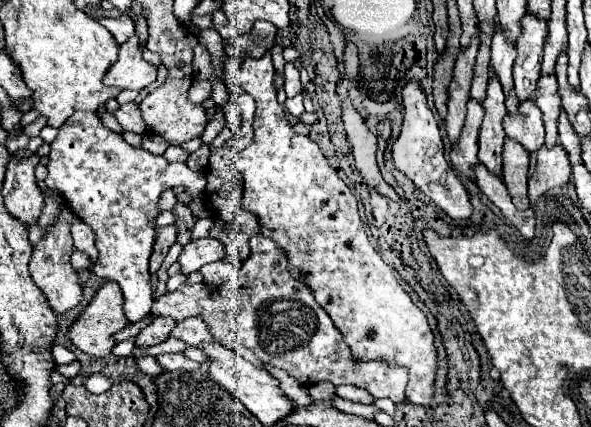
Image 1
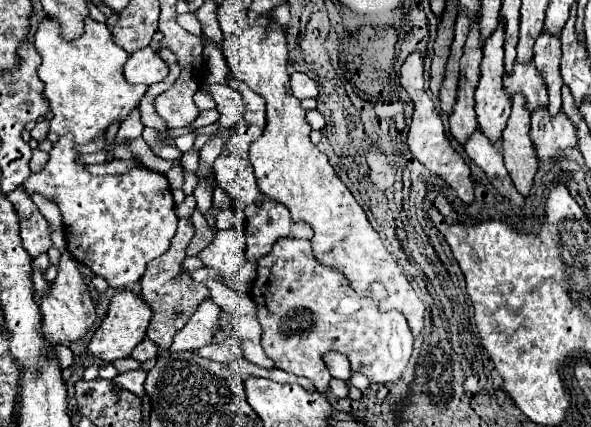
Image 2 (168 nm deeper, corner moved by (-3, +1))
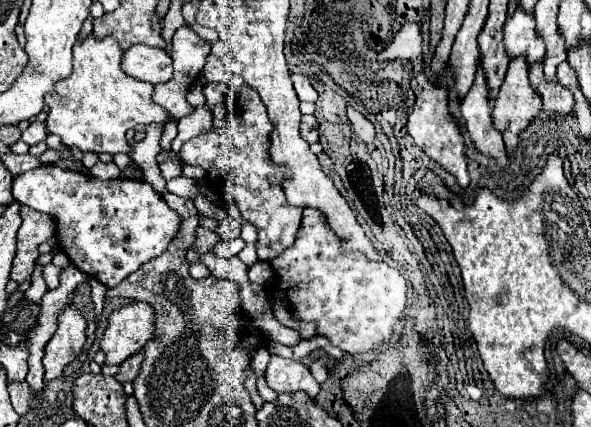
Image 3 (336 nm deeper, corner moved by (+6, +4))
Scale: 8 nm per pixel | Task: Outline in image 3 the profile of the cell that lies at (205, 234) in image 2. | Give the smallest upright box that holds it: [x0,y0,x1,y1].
[187,226,219,262]

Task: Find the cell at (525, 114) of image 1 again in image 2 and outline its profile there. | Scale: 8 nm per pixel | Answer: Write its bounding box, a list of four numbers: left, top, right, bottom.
[504,61,548,113]

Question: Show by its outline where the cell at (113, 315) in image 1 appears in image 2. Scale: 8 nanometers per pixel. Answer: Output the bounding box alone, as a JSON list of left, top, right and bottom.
[88,291,152,361]

